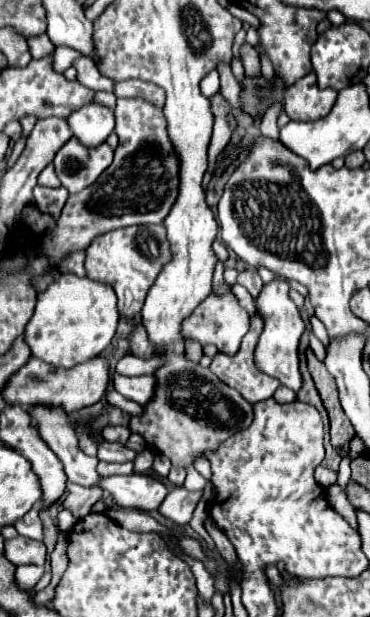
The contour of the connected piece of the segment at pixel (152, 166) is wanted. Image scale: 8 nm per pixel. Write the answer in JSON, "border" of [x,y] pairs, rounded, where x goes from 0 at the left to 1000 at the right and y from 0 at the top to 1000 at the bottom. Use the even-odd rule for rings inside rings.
{"border":[[[319,160],[308,186],[308,212],[319,216],[324,232],[303,267],[254,300],[184,319],[151,371],[124,378],[103,400],[81,407],[103,417],[119,413],[135,426],[135,439],[151,439],[184,410],[232,404],[265,381],[346,365],[438,361],[481,319],[481,258],[449,216],[438,177],[378,160]]]}

